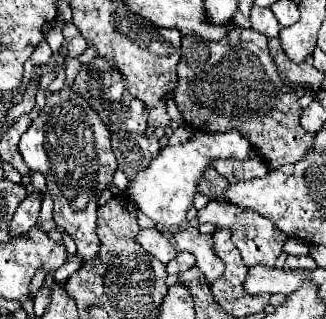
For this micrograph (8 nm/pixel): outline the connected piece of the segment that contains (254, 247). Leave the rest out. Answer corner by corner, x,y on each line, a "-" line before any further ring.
209,201
203,209
199,209
199,215
197,215
197,221
199,223
213,223
215,227
223,227
223,229
231,229
233,233
233,243
237,245
237,249
241,251
241,257
243,257
243,263
247,267
255,267
255,265
263,265
263,267
273,267
275,265
275,259
279,257
279,253
283,251
283,243
287,241
287,235
281,233
279,229
275,229
275,225
251,211
251,209
241,209
237,205
231,205
231,203
221,203
221,201

